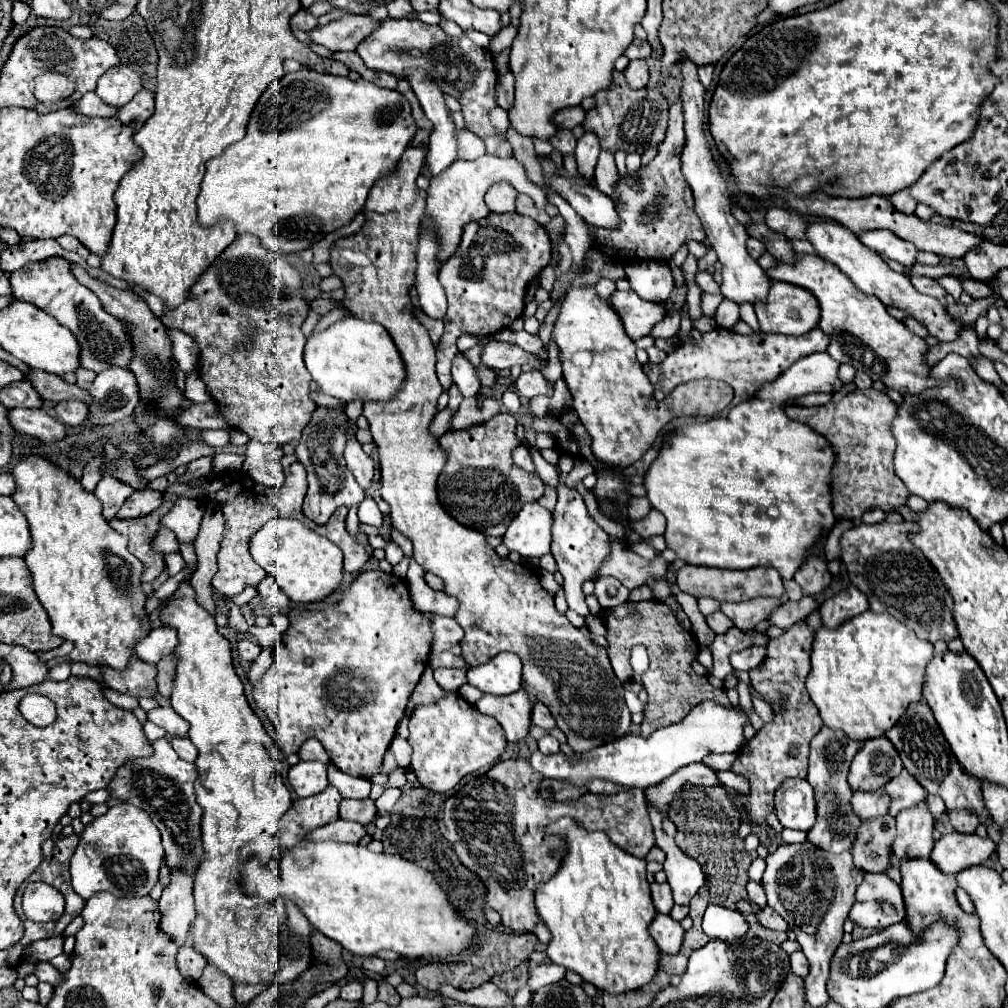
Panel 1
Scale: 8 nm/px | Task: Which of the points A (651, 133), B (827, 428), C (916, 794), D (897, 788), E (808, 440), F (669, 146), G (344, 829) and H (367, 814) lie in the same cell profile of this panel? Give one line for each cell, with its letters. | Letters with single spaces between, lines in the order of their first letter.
A
B
C D
E
F
G
H

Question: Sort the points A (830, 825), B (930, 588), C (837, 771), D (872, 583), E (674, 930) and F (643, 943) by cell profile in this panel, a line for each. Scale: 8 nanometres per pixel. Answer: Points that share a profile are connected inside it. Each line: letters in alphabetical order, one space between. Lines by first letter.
A C
B D
E
F

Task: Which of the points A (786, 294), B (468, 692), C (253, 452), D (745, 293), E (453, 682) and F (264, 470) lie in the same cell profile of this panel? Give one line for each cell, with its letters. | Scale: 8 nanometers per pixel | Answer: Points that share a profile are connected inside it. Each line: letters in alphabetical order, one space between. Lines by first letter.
A
B
C F
D
E

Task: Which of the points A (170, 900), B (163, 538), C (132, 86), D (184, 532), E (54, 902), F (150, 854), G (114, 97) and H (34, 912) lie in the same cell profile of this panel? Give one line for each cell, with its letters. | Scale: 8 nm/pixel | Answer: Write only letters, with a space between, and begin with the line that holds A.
A
B
C G
D
E H
F

